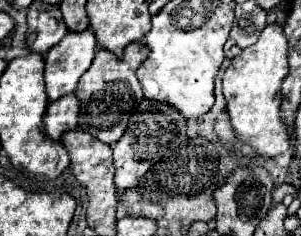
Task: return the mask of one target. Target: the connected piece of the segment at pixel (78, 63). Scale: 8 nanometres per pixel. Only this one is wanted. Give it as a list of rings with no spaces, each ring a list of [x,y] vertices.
[[[85,30],[85,34],[67,32],[65,38],[47,52],[45,92],[49,102],[55,102],[75,90],[79,78],[95,58],[95,46],[97,42],[91,30]]]

